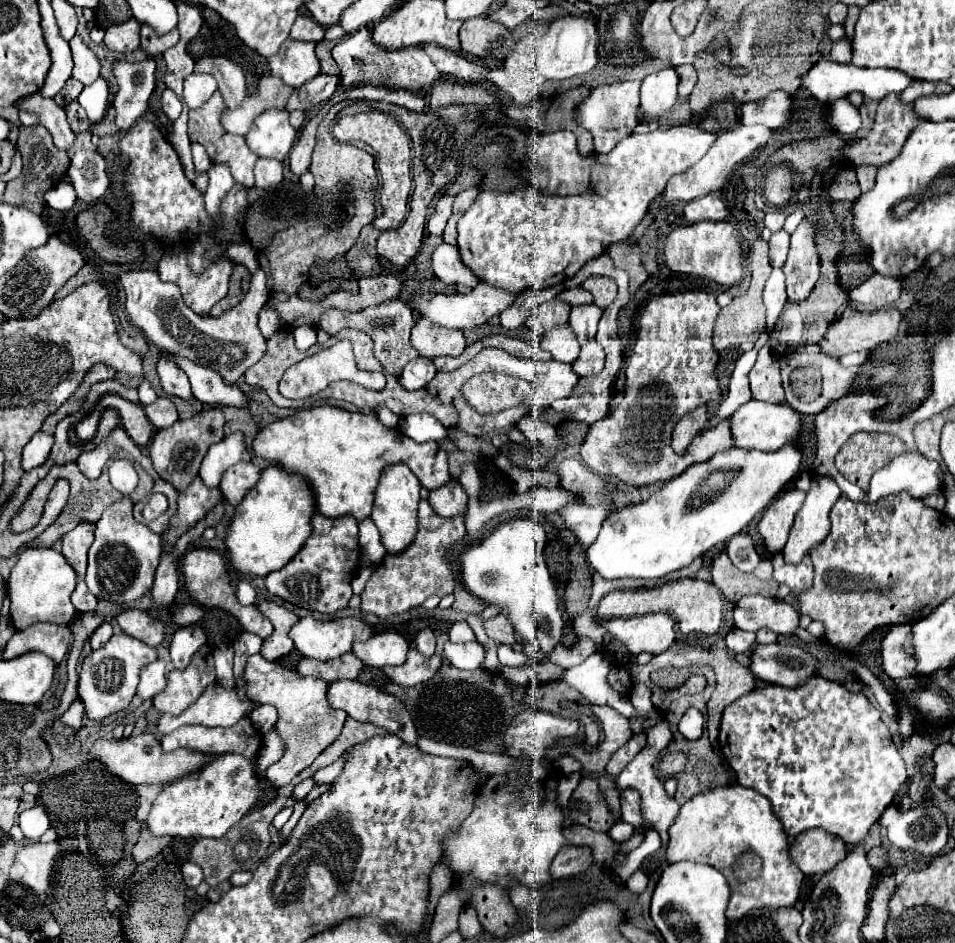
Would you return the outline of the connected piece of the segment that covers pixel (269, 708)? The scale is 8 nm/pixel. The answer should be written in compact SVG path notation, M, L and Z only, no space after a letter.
M260 705L251 713L250 719L261 735L273 728L278 720L277 709L272 705Z

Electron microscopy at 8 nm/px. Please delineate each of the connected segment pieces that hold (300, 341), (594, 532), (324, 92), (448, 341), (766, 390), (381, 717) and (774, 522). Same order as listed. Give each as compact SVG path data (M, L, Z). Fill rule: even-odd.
M293 329L293 337L295 337L297 349L301 349L301 351L307 351L309 347L313 347L317 343L315 329Z
M571 505L565 507L563 511L559 511L559 515L563 517L563 521L567 523L567 527L575 533L575 537L579 539L579 543L583 547L589 547L597 535L599 535L599 527L603 527L605 519L615 511L615 505L597 505L597 507L589 507L589 505Z
M317 75L315 79L307 81L303 87L293 89L289 101L287 101L287 111L295 111L295 109L311 109L327 99L331 99L331 95L337 91L339 87L339 77L335 75Z
M421 317L411 331L411 345L427 359L435 359L439 355L459 357L465 349L465 337L459 329L447 329Z
M770 339L759 349L759 357L749 371L749 385L753 399L767 401L767 403L785 403L781 375L779 375L779 361L771 357L769 351Z
M337 679L335 683L327 683L327 701L333 709L343 709L357 721L375 723L375 725L387 729L389 733L401 737L405 743L415 745L415 741L417 741L417 731L413 727L411 715L405 709L405 705L399 699L395 699L393 695L375 689L373 685L363 685L359 681L347 681L347 679Z
M789 489L781 493L763 513L759 521L759 533L771 553L779 553L789 537L793 527L795 513L801 509L805 501L805 493L799 489Z

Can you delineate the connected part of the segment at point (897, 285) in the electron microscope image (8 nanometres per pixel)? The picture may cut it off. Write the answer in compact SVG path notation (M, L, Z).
M875 273L849 293L849 299L865 307L891 307L901 295L901 279Z

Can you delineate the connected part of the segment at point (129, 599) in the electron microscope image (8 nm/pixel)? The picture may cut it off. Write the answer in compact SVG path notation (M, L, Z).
M129 497L109 505L101 519L95 523L95 541L89 549L87 567L87 587L97 599L107 599L113 603L133 603L143 595L151 593L155 567L161 551L161 537L149 531L143 523L133 519L133 503Z

